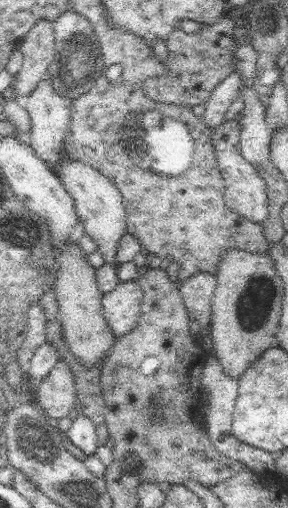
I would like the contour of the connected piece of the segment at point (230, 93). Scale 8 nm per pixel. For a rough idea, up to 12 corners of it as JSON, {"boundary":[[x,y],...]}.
{"boundary":[[232,73],[210,93],[202,119],[222,127],[230,103],[240,97],[240,75]]}

